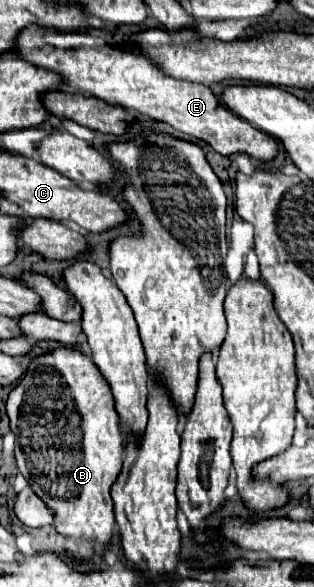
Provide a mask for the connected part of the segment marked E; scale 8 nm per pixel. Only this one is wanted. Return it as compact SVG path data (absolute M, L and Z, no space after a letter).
M26 27L18 39L20 59L56 71L64 77L66 89L78 93L90 93L102 101L118 103L126 109L134 109L154 121L164 121L176 127L182 133L188 133L204 143L208 143L222 157L234 153L246 153L260 161L272 161L278 155L278 143L272 135L254 129L242 117L236 117L225 104L218 99L210 87L190 81L178 81L170 75L164 75L156 69L156 63L146 55L132 53L128 49L118 49L112 45L98 47L80 39L78 33L58 33L46 27Z

